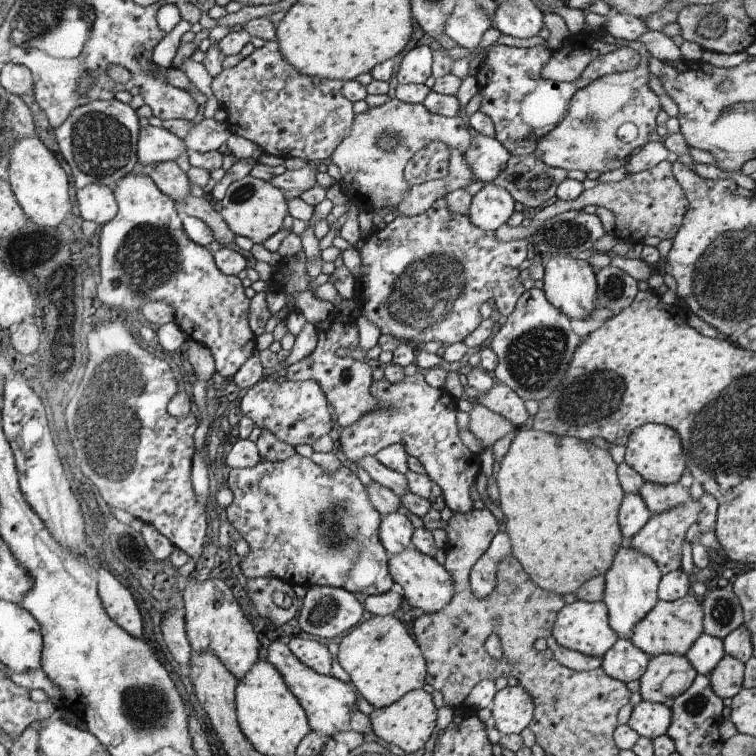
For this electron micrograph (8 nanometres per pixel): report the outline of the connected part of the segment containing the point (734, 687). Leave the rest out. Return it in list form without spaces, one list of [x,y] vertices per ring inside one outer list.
[[[725,653],[708,678],[712,690],[720,698],[732,698],[744,688],[745,663]]]

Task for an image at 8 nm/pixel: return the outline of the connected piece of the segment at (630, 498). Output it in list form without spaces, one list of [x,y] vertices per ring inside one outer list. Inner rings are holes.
[[[624,493],[618,520],[624,539],[631,539],[648,522],[652,512],[638,493]]]

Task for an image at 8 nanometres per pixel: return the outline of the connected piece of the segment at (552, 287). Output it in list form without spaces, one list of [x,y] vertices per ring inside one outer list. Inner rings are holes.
[[[551,256],[543,259],[545,273],[541,282],[541,287],[545,291],[548,302],[561,310],[570,320],[586,320],[592,311],[597,308],[598,285],[595,271],[588,262],[583,259],[572,257]]]

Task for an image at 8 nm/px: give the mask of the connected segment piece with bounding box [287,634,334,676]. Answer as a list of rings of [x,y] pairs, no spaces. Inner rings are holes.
[[[298,634],[287,645],[312,670],[326,676],[332,673],[332,649],[318,642],[318,639]]]

